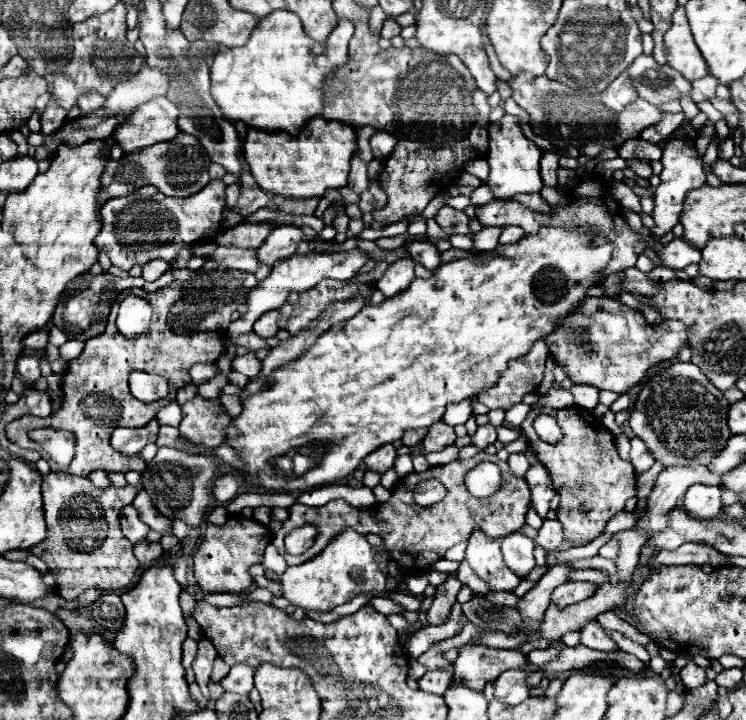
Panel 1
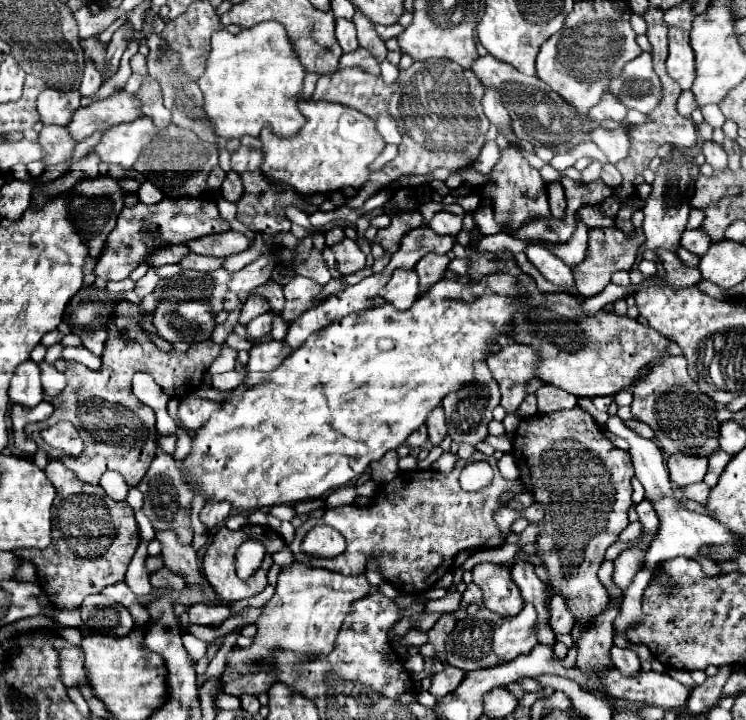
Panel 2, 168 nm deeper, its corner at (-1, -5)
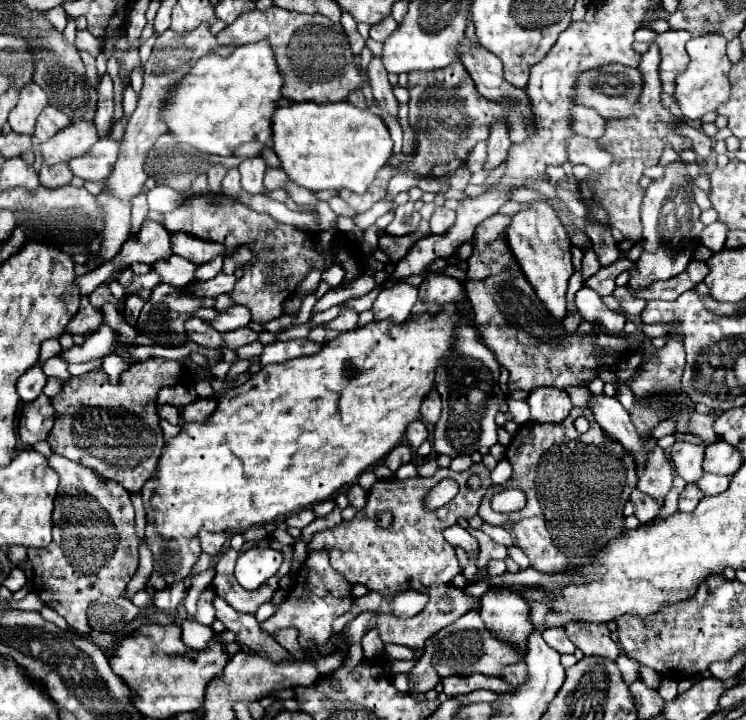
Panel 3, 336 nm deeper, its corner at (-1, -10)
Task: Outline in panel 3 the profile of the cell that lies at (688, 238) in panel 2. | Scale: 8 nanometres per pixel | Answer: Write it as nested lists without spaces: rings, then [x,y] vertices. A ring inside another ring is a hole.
[[[718,220],[718,222],[704,228],[700,244],[710,248],[712,252],[720,252],[724,248],[724,242],[726,242],[726,232],[728,232],[728,226]]]

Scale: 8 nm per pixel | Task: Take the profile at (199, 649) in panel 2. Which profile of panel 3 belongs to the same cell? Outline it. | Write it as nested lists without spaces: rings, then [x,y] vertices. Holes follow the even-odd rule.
[[[182,622],[182,640],[186,640],[192,648],[204,648],[210,642],[210,636],[214,636],[214,630],[210,626],[204,626],[200,622]]]

